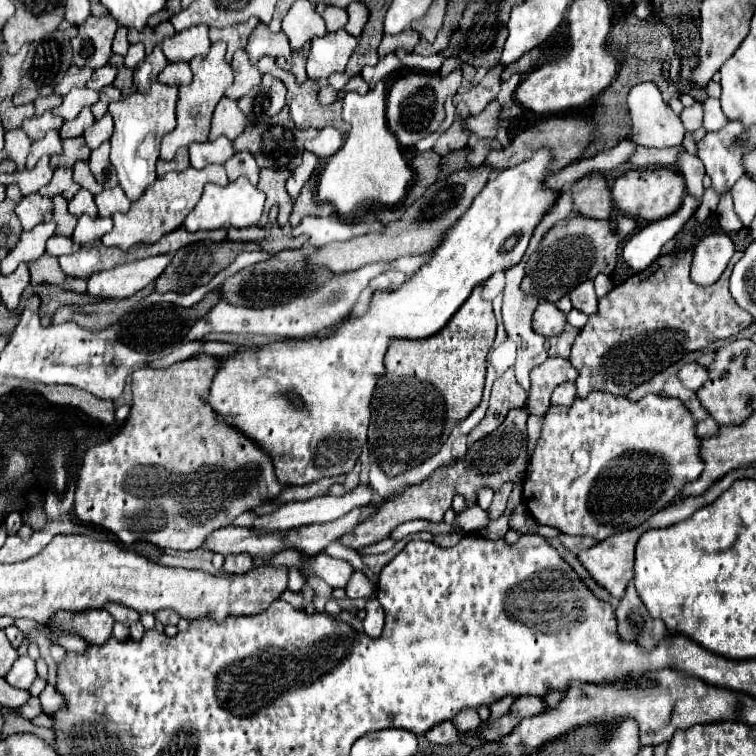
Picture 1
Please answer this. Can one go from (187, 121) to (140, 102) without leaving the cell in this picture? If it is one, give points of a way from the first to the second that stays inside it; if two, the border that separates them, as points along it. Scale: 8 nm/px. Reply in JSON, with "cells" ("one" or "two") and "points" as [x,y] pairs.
{"cells":"two","points":[[159,159],[159,148],[164,137],[174,131],[177,125],[176,107],[178,106],[179,88]]}

